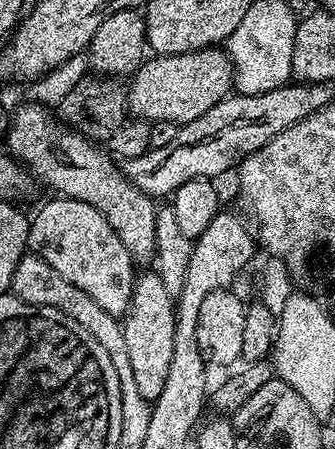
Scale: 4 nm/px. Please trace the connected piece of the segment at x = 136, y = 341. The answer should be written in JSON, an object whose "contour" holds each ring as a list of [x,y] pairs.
{"contour":[[[154,269],[136,274],[131,300],[126,315],[122,316],[125,346],[133,368],[133,377],[141,397],[153,401],[161,397],[165,380],[169,377],[169,364],[173,361],[173,333],[175,332],[175,304],[173,297],[165,289],[165,281]]]}

